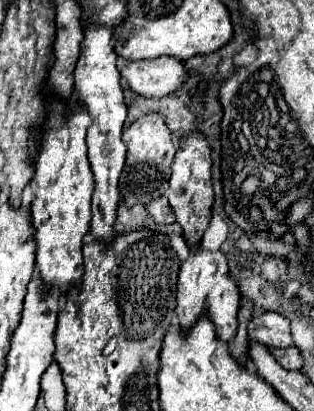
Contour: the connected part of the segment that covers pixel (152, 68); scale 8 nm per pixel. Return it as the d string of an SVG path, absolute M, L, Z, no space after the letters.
M170 56L126 62L122 64L120 74L128 80L130 88L136 94L158 100L164 96L172 96L190 76L184 62Z

